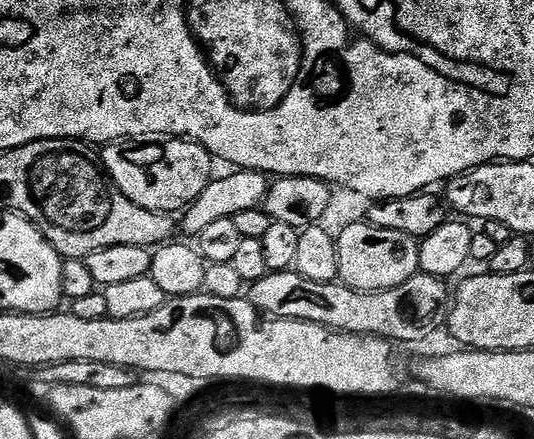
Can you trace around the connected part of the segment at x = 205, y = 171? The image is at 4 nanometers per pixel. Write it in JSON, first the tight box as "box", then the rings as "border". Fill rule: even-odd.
{"box":[101,138,215,214],"border":[[[181,138],[107,144],[101,152],[101,163],[115,188],[119,188],[127,198],[136,202],[136,206],[167,214],[181,213],[198,201],[200,194],[204,194],[204,190],[210,185],[210,171],[215,164],[207,148],[195,144],[193,140]]]}

